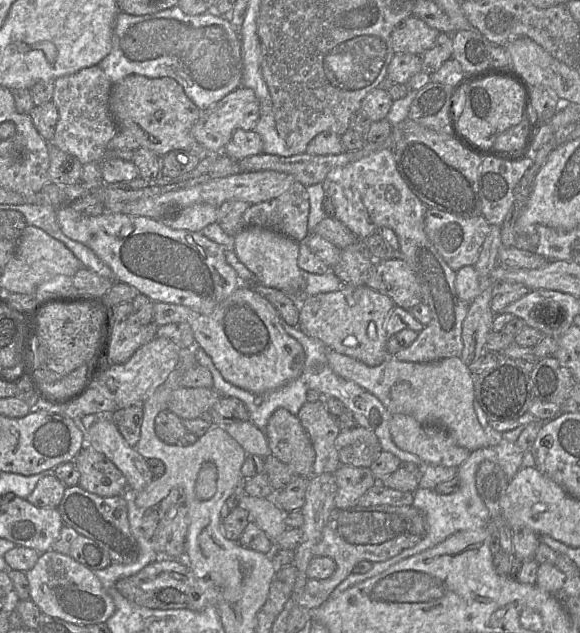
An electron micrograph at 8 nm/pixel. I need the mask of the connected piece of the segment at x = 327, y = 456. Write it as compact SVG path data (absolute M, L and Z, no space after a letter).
M307 401L299 410L298 418L314 447L316 458L313 475L335 473L341 466L335 441L341 431L322 401Z

